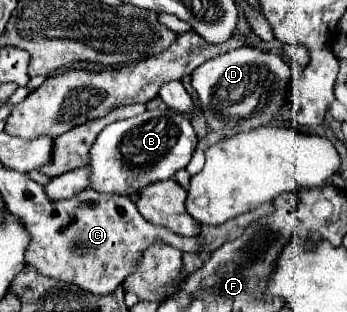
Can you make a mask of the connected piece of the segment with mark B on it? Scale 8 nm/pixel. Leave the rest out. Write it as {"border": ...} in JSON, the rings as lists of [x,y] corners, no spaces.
{"border":[[[146,110],[140,116],[112,122],[96,138],[90,154],[92,188],[108,194],[126,194],[144,186],[168,180],[176,170],[186,168],[198,138],[186,114],[176,110]]]}

